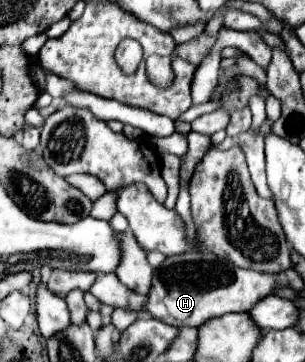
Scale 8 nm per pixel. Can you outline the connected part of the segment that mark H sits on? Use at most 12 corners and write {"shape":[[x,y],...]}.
{"shape":[[210,251],[166,257],[146,311],[198,327],[274,295],[276,275]]}

